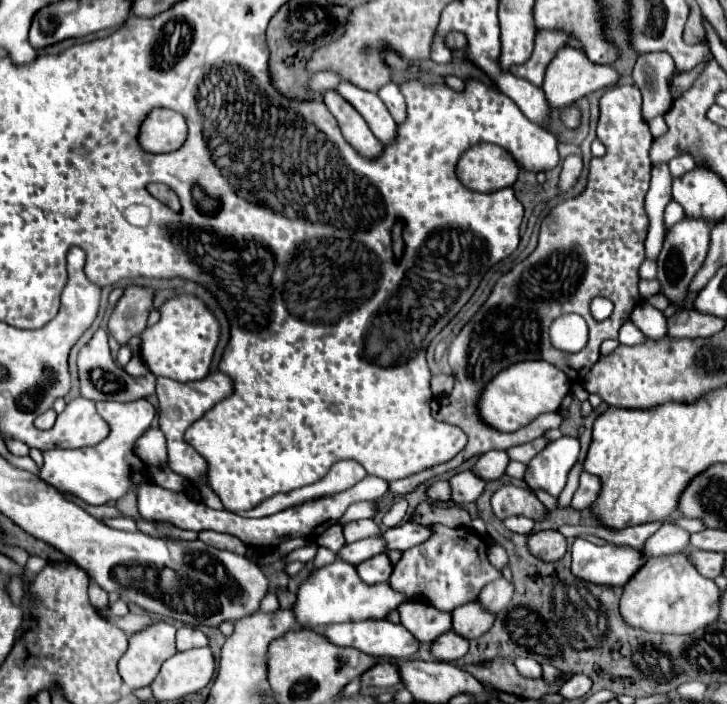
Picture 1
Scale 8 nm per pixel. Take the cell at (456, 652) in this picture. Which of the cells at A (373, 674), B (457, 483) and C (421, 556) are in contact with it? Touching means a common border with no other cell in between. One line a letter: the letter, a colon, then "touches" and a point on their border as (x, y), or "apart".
A: apart
B: apart
C: apart

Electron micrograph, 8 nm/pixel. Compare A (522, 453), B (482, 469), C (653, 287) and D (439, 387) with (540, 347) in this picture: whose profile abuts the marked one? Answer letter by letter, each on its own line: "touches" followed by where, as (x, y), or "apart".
A: touches (524, 442)
B: touches (486, 451)
C: touches (638, 290)
D: touches (453, 386)

